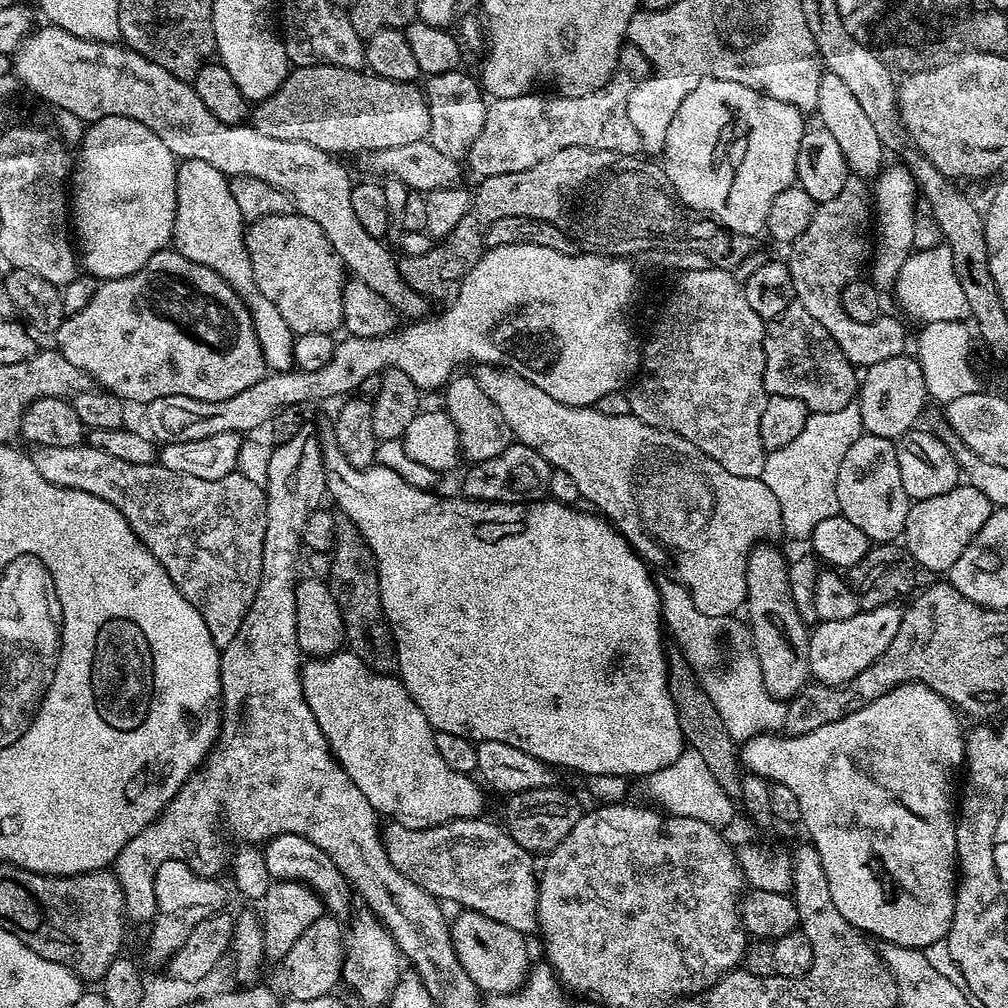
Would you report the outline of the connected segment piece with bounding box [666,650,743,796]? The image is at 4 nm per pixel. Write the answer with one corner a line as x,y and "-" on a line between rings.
678,650
670,652
667,653
669,656
668,669
666,669
668,689
670,698
675,704
679,728
683,732
685,743
701,755
703,762
710,769
710,774
714,774
715,781
728,795
739,795
743,789
743,775
737,743
730,738
718,708
700,687
700,682
696,679
696,671
689,666
687,658

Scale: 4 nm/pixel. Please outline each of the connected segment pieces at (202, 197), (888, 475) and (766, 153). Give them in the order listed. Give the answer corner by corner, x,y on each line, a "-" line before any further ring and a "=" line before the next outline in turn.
197,159
183,160
176,169
176,214
173,247
191,261
214,270
240,296
251,314
252,325
265,367
269,371
289,372
294,367
293,342
296,334
290,330
274,302
266,298
254,282
244,234
246,222
229,188
229,177
214,166
=
860,436
839,467
837,480
839,515
850,518
872,542
892,542
903,533
910,501
902,487
898,471
898,454
893,441
881,436
=
703,80
690,90
690,94
686,94
686,98
682,98
682,106
678,106
674,119
670,121
670,130
666,130
662,167
672,183
676,199
695,212
704,213
737,236
759,237
768,227
774,198
796,184
798,146
806,131
804,120
805,117
794,106
778,102
738,82

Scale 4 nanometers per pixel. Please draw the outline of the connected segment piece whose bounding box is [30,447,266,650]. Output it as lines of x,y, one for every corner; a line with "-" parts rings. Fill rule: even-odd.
33,447
30,455
38,474
42,474
46,482
57,484
59,488
89,492
117,508
137,538
144,543
146,550
158,560
166,574
170,574
174,586
178,586
186,602
196,607
216,647
222,650
234,642
234,634
238,634
238,626
242,626
242,618
246,618
246,610
250,610
250,602
254,602
254,594
262,578
262,538
266,538
266,498
263,487
250,482
239,471
231,472
226,478
207,480
166,470
159,462
68,464
68,451
65,448

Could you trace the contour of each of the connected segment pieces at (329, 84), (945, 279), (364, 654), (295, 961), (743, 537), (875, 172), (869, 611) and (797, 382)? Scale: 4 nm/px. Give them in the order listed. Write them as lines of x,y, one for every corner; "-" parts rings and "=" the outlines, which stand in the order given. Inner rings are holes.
312,64
293,69
270,99
257,103
251,111
250,124
268,138
306,142
333,156
397,149
428,140
427,97
416,87
359,69
=
945,244
913,251
902,265
893,284
892,294
895,294
901,310
908,317
924,324
961,323
970,318
969,302
954,270
952,251
=
342,511
335,513
332,534
332,565
328,568
327,586
330,594
334,594
334,602
338,602
338,610
342,614
347,651
353,652
363,664
370,666
370,670
385,674
395,673
396,644
392,640
392,631
382,610
378,566
374,554
362,538
358,526
=
322,915
298,937
294,946
290,946
290,954
286,954
282,962
284,988
289,997
302,1000
322,998
331,993
335,989
332,987
342,980
346,968
346,932
343,927
340,929
340,924
337,917
=
480,366
475,369
474,375
478,386
482,386
482,394
486,394
486,398
490,398
490,402
494,402
494,406
498,406
498,410
502,410
502,418
506,418
513,437
519,443
538,450
538,454
542,454
542,458
546,458
546,462
553,468
566,470
567,474
574,478
581,497
584,500
588,499
593,504
591,507
598,510
599,515
603,516
617,532
624,535
628,540
628,545
641,558
647,561
653,569
660,568
656,570
662,570
663,575
671,576
679,584
686,585
690,598
694,598
694,606
698,606
698,610
702,610
702,614
728,618
731,612
736,612
739,608
741,611
745,607
748,555
757,544
775,541
775,536
783,533
782,513
779,510
778,500
774,498
774,493
766,486
766,482
761,478
738,478
738,474
730,474
730,470
718,466
718,462
714,462
714,458
702,454
702,450
698,450
698,446
694,446
694,442
686,442
686,438
682,438
678,434
650,426
639,420
637,416
606,417
595,406
591,408
566,406
562,402
558,402
558,398
550,398
550,394
546,394
546,390
538,390
538,386
534,386
534,382
526,382
526,378
508,371
507,368
=
825,71
821,75
815,115
820,116
819,123
838,141
838,146
842,149
842,158
846,158
851,175
861,178
876,178
880,175
886,164
882,142
878,142
878,134
874,131
870,118
866,118
861,104
855,101
854,94
850,94
850,90
842,83
842,78
838,78
838,74
=
883,604
877,608
866,608
855,612
850,618
838,622
829,620
817,623
808,638
808,670
813,681
821,684
841,685
850,682
854,674
862,674
878,654
894,642
898,626
904,617
896,604
=
793,302
778,318
767,321
764,330
764,389
769,396
798,398
813,413
840,411
858,396
858,372
838,350
826,326
810,315
803,303

